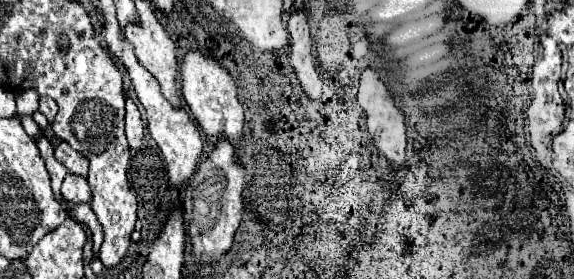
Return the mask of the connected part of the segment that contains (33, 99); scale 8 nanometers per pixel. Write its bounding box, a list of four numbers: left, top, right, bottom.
[16,90,38,116]

